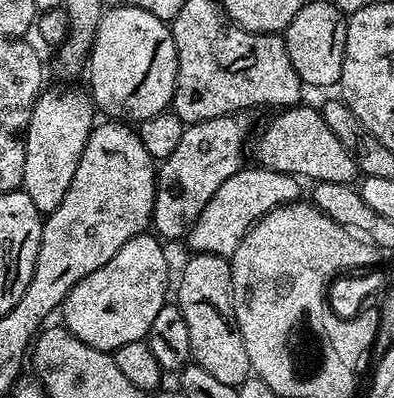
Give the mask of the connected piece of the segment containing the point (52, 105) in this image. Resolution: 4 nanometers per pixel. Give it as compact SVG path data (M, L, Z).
M71 88L44 89L26 128L22 191L43 214L54 212L74 178L75 169L94 126L95 106L86 91Z

